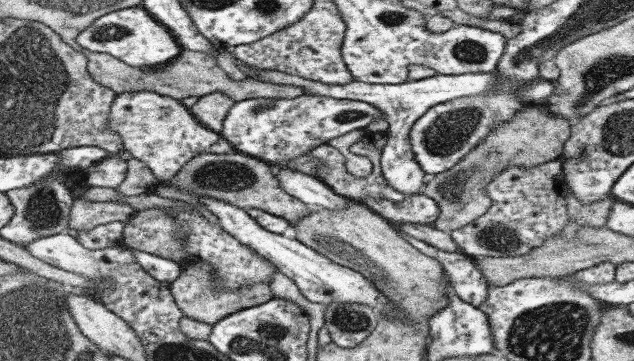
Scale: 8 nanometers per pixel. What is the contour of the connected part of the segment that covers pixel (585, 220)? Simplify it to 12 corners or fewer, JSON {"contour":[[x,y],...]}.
{"contour":[[565,185],[569,220],[582,226],[602,228],[611,207],[612,195],[583,204]]}

